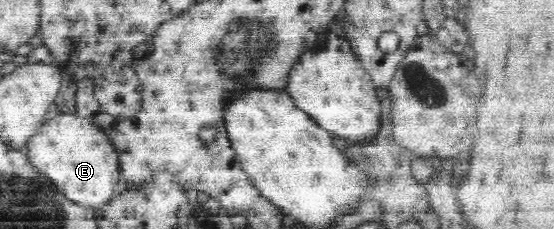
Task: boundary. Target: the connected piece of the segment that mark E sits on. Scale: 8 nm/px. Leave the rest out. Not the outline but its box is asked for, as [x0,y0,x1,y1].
[22,111,120,209]

